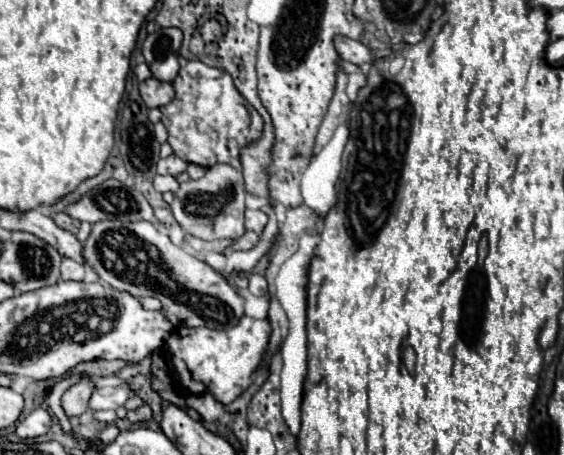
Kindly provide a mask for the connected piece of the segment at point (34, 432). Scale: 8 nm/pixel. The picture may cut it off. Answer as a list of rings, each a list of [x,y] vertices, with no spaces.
[[[36,407],[28,417],[24,417],[18,423],[16,435],[20,439],[32,439],[32,437],[44,435],[50,427],[52,427],[52,417],[50,417],[48,409],[46,407]]]

